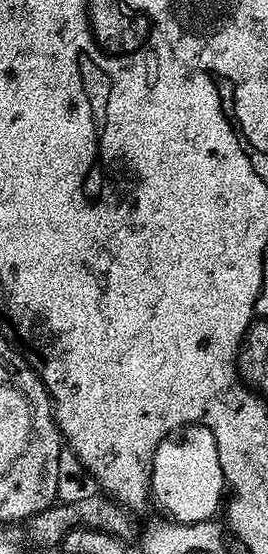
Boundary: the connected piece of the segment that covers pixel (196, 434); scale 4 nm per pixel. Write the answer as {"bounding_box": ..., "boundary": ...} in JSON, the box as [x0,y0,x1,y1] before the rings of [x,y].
{"bounding_box":[152,424,227,525],"boundary":[[[193,424],[164,438],[152,461],[153,497],[162,504],[171,519],[192,525],[211,521],[224,499],[227,482],[222,472],[220,448],[211,429]]]}

